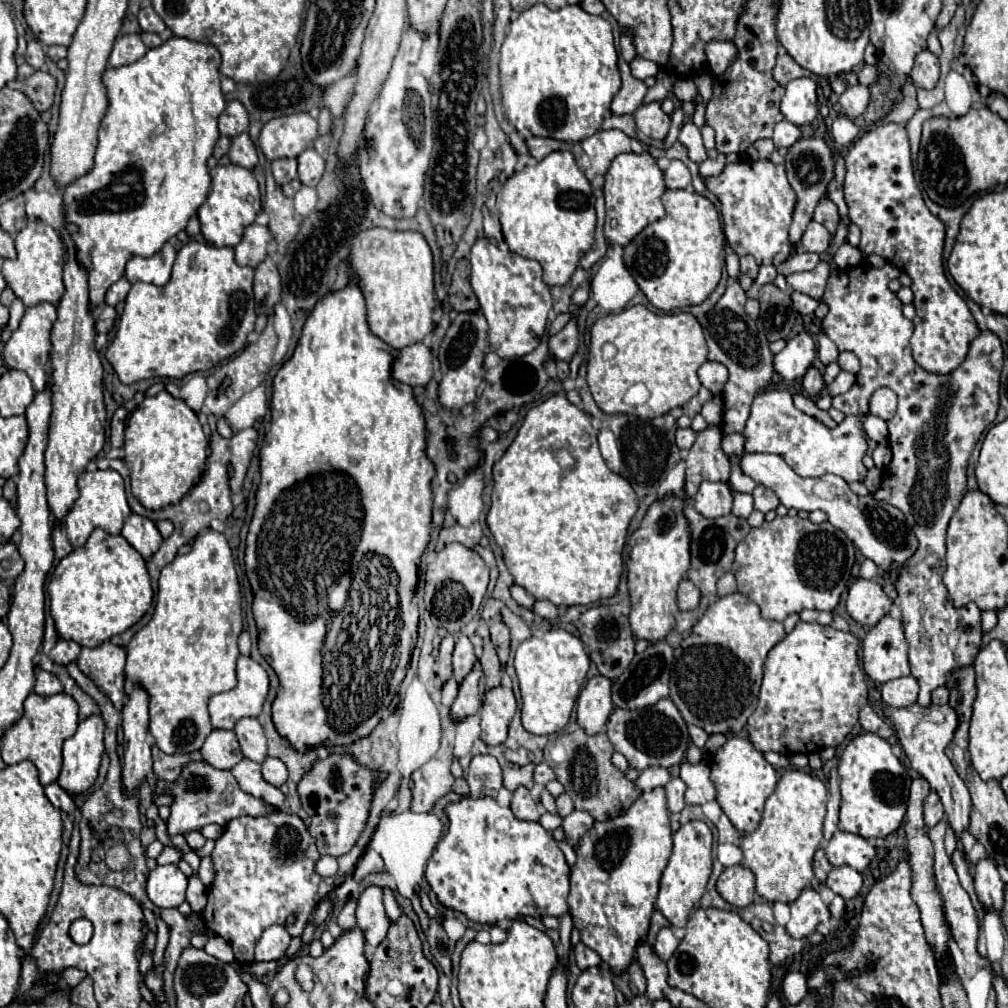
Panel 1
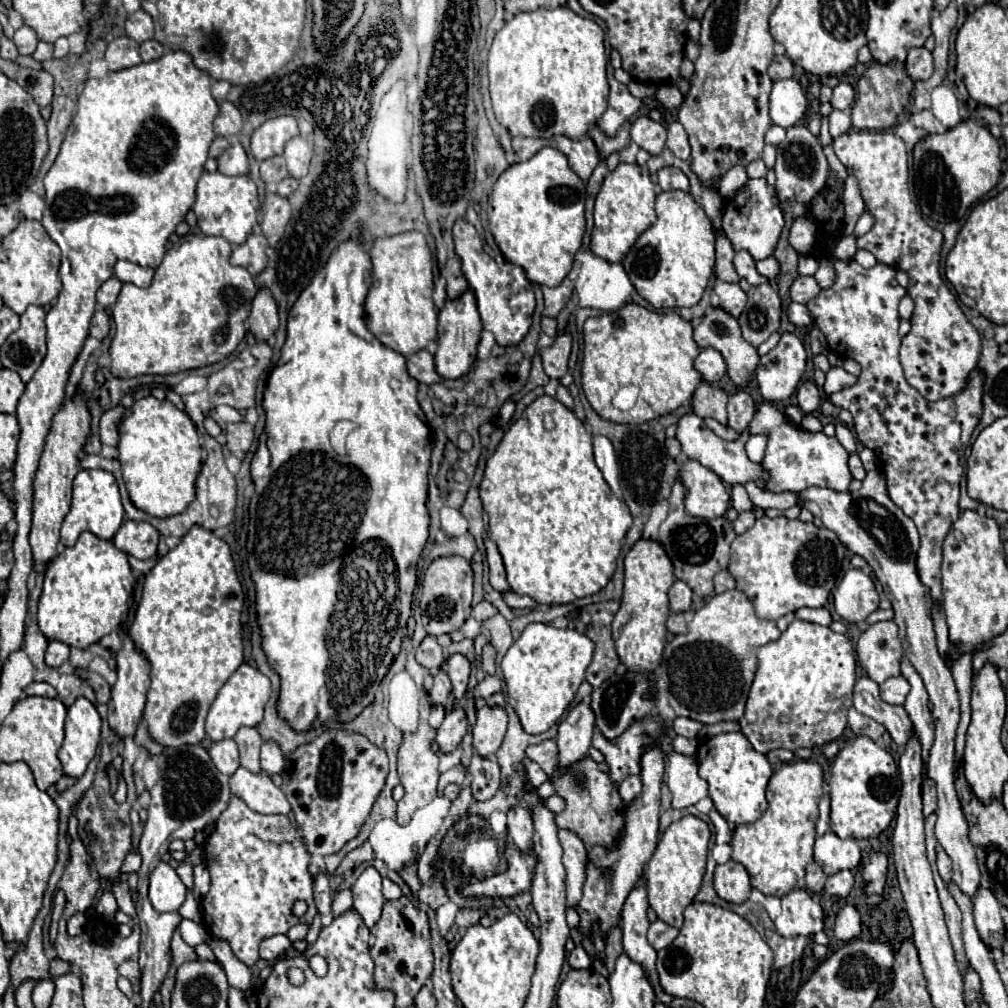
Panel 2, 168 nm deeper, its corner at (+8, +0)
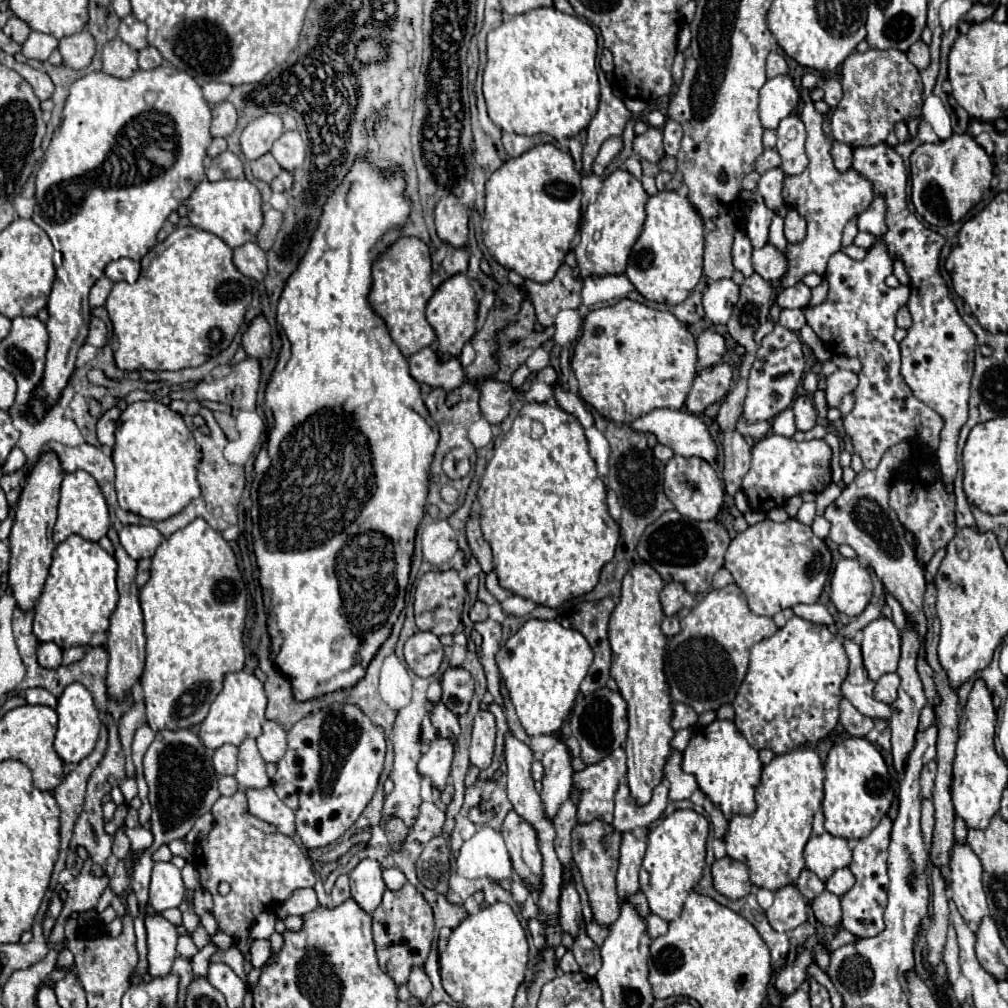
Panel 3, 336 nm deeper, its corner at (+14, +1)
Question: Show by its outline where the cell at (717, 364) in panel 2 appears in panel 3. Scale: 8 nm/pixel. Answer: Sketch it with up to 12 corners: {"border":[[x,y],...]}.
{"border":[[704,330],[698,338],[698,364],[710,368],[726,352],[718,332]]}

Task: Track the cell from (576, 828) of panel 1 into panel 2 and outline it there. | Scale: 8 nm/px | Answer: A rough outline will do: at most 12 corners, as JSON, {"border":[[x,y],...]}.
{"border":[[562,829],[568,907],[582,899],[586,847]]}

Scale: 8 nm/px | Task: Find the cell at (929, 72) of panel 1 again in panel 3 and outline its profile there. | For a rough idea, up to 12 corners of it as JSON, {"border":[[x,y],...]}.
{"border":[[868,50],[842,66],[832,138],[884,142],[920,110],[930,54]]}

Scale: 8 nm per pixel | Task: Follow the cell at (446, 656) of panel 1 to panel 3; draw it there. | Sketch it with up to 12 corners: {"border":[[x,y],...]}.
{"border":[[434,702],[430,718],[440,736],[458,738],[458,716]]}

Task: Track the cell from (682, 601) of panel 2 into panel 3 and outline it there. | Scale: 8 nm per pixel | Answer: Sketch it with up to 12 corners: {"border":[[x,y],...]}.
{"border":[[668,582],[660,592],[660,602],[666,616],[682,610],[680,596],[684,586]]}

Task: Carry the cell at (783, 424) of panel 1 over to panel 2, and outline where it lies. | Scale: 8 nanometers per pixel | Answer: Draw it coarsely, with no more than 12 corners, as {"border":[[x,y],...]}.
{"border":[[760,405],[762,467],[772,493],[848,491],[848,453],[834,437],[790,425]]}

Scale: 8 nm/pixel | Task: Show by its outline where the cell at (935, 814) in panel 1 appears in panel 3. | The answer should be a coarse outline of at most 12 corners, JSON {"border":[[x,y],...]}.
{"border":[[928,762],[920,774],[920,798],[932,798],[936,762]]}

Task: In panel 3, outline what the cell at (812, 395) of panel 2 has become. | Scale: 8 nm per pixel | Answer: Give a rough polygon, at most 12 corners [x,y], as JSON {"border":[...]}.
{"border":[[808,394],[792,404],[796,428],[810,430],[816,424],[816,410]]}

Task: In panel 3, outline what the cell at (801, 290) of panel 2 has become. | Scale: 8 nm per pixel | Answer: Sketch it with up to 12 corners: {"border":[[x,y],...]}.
{"border":[[804,282],[776,298],[780,308],[804,308],[810,288]]}

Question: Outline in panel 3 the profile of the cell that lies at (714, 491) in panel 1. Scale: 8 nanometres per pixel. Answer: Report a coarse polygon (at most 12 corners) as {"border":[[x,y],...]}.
{"border":[[672,456],[666,496],[690,520],[714,520],[724,484],[702,458]]}

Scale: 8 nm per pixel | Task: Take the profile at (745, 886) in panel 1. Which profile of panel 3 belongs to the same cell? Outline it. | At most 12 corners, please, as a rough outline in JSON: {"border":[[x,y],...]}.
{"border":[[728,856],[712,864],[714,888],[730,900],[750,894],[744,862]]}

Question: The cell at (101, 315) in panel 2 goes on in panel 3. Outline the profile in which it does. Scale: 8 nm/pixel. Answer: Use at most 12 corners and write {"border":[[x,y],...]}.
{"border":[[100,318],[90,320],[86,342],[96,348],[106,344],[106,324]]}

